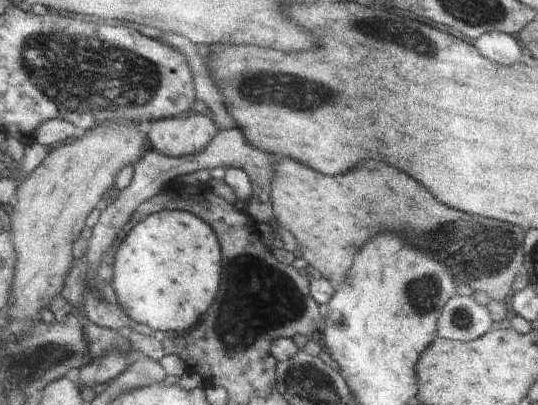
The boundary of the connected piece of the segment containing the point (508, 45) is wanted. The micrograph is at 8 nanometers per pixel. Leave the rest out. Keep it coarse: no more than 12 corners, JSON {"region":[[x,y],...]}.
{"region":[[499,31],[480,36],[474,46],[498,64],[514,64],[520,44]]}

